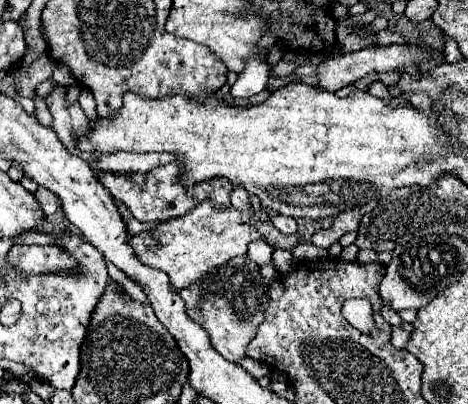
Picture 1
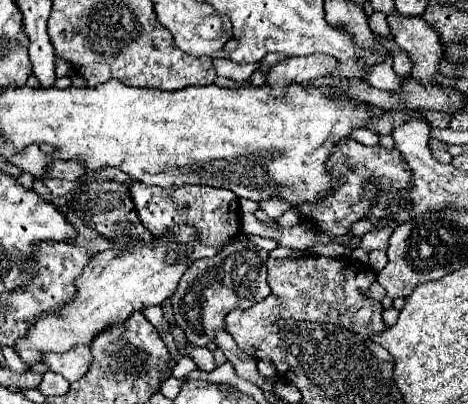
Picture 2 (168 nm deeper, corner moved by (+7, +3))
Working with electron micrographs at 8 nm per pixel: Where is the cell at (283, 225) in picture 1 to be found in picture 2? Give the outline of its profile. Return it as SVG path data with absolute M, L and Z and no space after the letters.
M266 199L266 201L260 201L260 209L262 209L272 221L276 221L284 211L290 209L290 205L284 203L284 201L280 201L280 199Z

